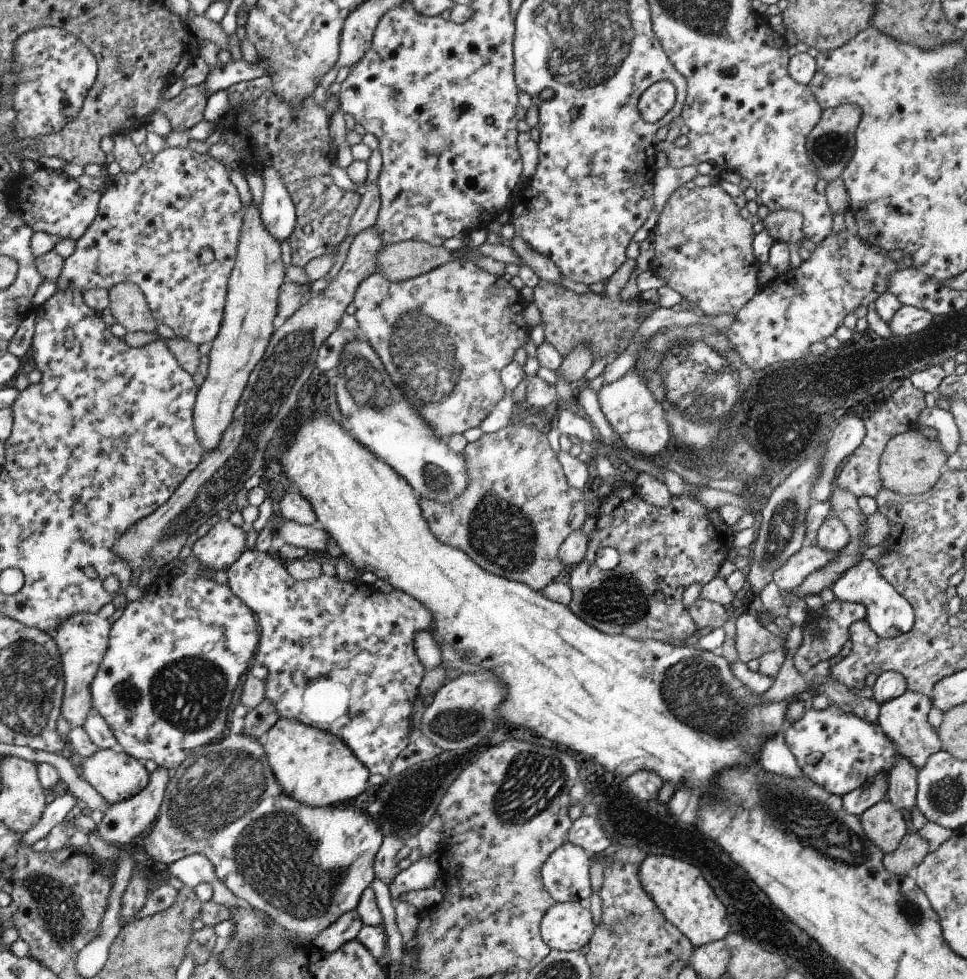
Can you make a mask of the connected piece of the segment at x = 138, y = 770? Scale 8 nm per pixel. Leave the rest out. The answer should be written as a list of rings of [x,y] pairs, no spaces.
[[[116,748],[98,749],[88,758],[83,758],[81,777],[89,782],[110,805],[133,797],[149,784],[148,772],[140,761],[136,760],[133,755]]]

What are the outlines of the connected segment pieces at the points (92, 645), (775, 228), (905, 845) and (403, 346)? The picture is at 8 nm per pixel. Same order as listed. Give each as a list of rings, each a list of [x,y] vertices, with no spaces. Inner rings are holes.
[[[78,613],[66,620],[53,635],[61,654],[65,675],[61,716],[72,727],[82,727],[93,710],[91,686],[100,670],[101,662],[108,652],[108,632],[110,632],[110,622],[98,616],[98,613]]]
[[[791,210],[771,211],[762,221],[775,241],[785,241],[799,247],[802,246],[804,217],[799,212]]]
[[[912,831],[905,834],[894,852],[884,854],[883,866],[895,875],[912,874],[928,853],[926,839]]]
[[[453,259],[426,274],[421,274],[402,282],[388,280],[382,273],[372,273],[356,289],[353,302],[356,307],[354,315],[358,322],[358,331],[377,351],[377,355],[380,357],[393,383],[404,392],[404,396],[412,402],[414,410],[420,412],[424,422],[435,430],[436,436],[440,439],[443,437],[449,438],[452,434],[462,434],[466,430],[470,430],[470,428],[480,426],[480,422],[496,408],[496,404],[504,396],[506,388],[501,381],[501,370],[513,361],[512,358],[514,358],[518,348],[525,348],[525,344],[529,342],[530,338],[529,332],[531,328],[524,321],[524,316],[522,315],[527,303],[521,293],[504,277],[490,274],[472,261],[468,261],[468,259]]]

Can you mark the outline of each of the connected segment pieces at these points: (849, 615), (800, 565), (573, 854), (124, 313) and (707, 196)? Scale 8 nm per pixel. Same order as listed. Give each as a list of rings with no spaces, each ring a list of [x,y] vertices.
[[[840,599],[832,600],[832,602],[824,603],[823,612],[809,611],[806,622],[803,625],[803,640],[800,646],[795,649],[792,655],[792,660],[795,669],[799,673],[809,672],[818,663],[828,661],[833,656],[836,656],[844,643],[851,638],[849,632],[850,625],[853,622],[862,620],[867,613],[866,607],[861,602],[848,602]]]
[[[804,544],[804,546],[788,562],[781,566],[774,574],[773,581],[779,590],[786,592],[787,597],[797,586],[814,571],[824,568],[833,561],[839,553],[821,549],[818,545]]]
[[[564,843],[542,865],[541,877],[556,903],[586,903],[591,896],[590,855],[579,846]]]
[[[133,282],[116,284],[109,289],[109,308],[116,322],[122,324],[127,332],[154,332],[157,319],[150,310],[144,291]]]
[[[718,183],[692,190],[677,187],[659,214],[659,221],[651,234],[655,255],[649,270],[668,281],[667,286],[681,294],[693,306],[701,308],[706,315],[738,314],[742,307],[758,294],[758,270],[760,264],[752,253],[753,224],[750,224],[738,208],[735,199]]]

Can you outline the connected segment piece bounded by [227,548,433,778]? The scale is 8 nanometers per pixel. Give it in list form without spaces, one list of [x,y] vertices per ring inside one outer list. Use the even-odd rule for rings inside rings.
[[[256,548],[246,549],[236,564],[230,565],[227,570],[227,585],[233,593],[238,595],[253,610],[260,619],[261,644],[258,654],[255,654],[256,662],[268,669],[268,678],[265,681],[265,698],[269,698],[276,705],[280,717],[296,719],[308,726],[331,732],[340,737],[353,753],[370,769],[371,774],[382,774],[384,778],[390,776],[390,767],[394,759],[409,745],[409,736],[412,729],[410,712],[416,697],[419,696],[418,686],[426,673],[425,666],[416,656],[414,648],[414,635],[418,631],[432,630],[433,614],[420,601],[405,592],[394,589],[389,593],[383,593],[367,585],[360,584],[358,580],[342,581],[336,576],[328,577],[324,574],[315,579],[299,581],[289,573],[286,562],[281,560],[273,552],[262,552]]]

